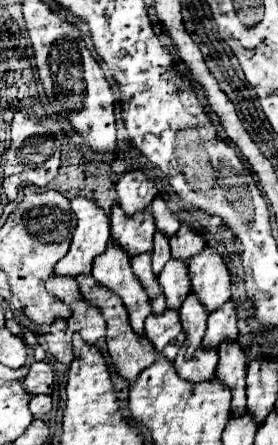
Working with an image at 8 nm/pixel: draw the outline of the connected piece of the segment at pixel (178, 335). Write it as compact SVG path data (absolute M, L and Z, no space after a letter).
M165 310L161 316L149 314L145 320L145 334L155 346L155 350L169 360L175 360L175 354L185 342L185 332L181 328L179 312Z

